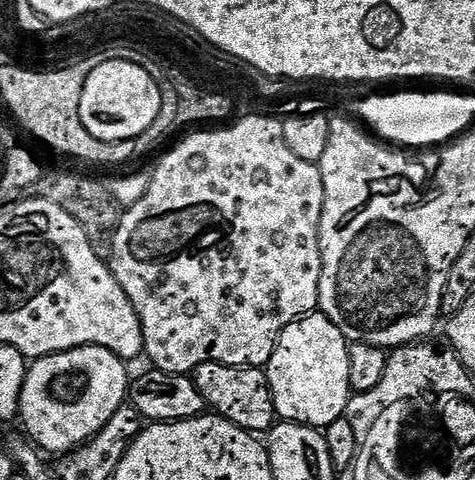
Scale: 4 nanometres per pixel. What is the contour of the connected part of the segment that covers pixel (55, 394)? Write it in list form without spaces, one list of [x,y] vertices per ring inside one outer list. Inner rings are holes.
[[[76,347],[32,360],[23,381],[21,414],[24,434],[42,452],[65,457],[94,439],[127,402],[131,374],[126,360],[102,347]]]

